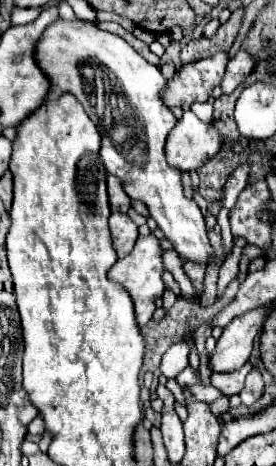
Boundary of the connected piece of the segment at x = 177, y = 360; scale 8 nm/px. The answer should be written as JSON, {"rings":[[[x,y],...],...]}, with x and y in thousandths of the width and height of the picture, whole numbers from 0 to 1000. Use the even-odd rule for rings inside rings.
{"rings":[[[656,730],[641,738],[627,738],[598,760],[591,760],[591,773],[583,773],[583,798],[605,807],[605,811],[634,811],[678,781],[685,764],[685,747],[678,738]]]}

